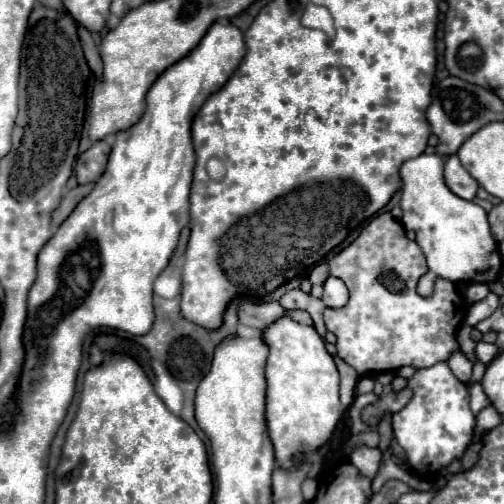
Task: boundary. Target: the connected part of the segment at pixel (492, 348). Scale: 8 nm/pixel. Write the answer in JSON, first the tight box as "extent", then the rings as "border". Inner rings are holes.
{"extent":[476,342,498,364],"border":[[[478,342],[478,346],[476,346],[476,358],[478,358],[480,362],[484,362],[484,364],[488,364],[488,362],[494,358],[496,352],[498,352],[496,344],[484,344],[484,342]]]}

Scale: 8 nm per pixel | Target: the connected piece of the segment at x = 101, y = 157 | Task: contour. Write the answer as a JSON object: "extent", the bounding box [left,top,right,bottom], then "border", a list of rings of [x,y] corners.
{"extent":[74,140,110,184],"border":[[[100,140],[96,142],[92,148],[88,148],[84,154],[80,154],[76,158],[76,166],[74,166],[74,174],[78,184],[88,184],[94,182],[106,168],[106,160],[110,154],[110,146]]]}

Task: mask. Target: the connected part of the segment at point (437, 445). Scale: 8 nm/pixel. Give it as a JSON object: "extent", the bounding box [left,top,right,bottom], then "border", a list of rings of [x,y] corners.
{"extent":[392,362,474,478],"border":[[[446,362],[418,370],[408,386],[414,390],[414,398],[392,416],[394,436],[404,448],[412,470],[422,478],[434,478],[442,466],[460,458],[472,440],[474,414],[468,406],[468,386],[456,380]]]}

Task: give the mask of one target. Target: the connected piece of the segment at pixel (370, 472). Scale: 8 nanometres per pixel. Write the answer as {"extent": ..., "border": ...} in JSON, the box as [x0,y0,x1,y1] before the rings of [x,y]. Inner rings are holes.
{"extent":[348,444,382,478],"border":[[[358,444],[354,446],[354,450],[348,454],[350,462],[368,478],[374,478],[376,472],[378,472],[378,466],[380,466],[380,458],[382,458],[382,452],[378,448],[370,448],[366,444]]]}

